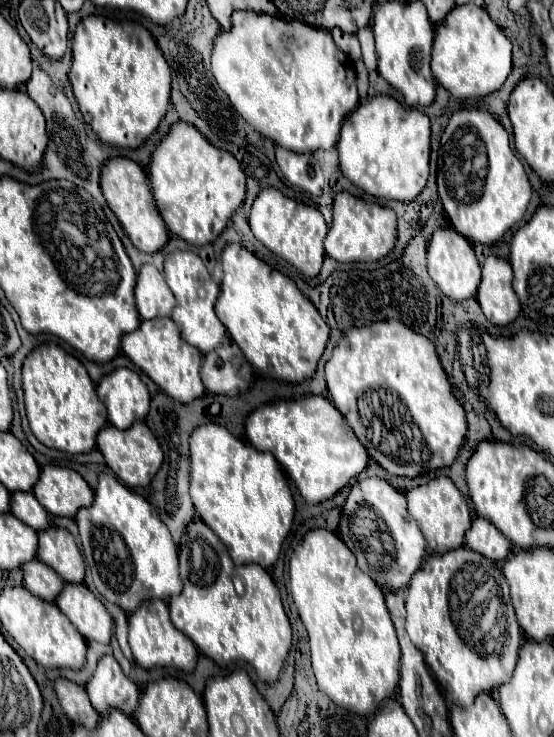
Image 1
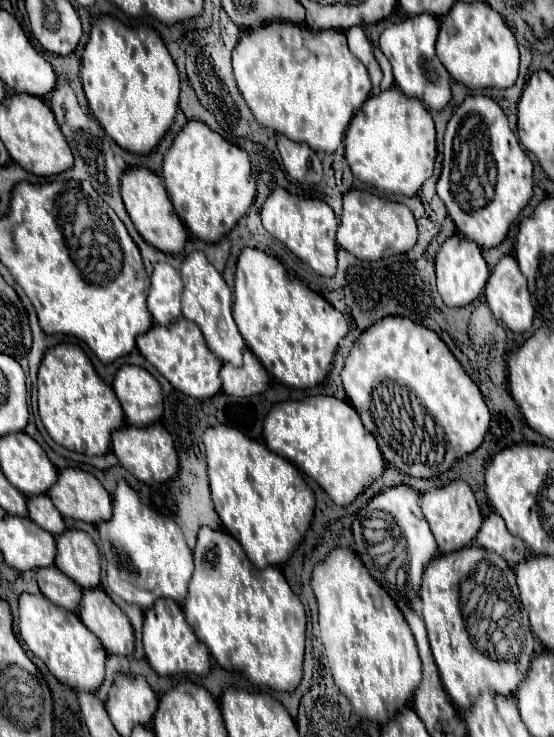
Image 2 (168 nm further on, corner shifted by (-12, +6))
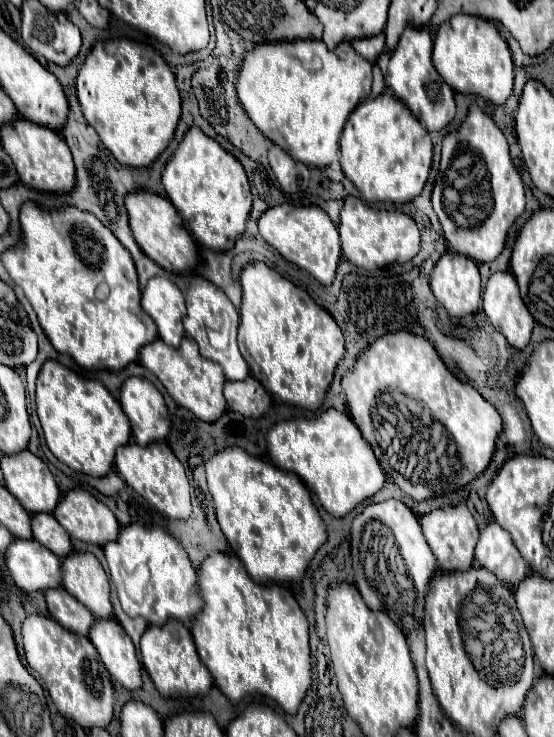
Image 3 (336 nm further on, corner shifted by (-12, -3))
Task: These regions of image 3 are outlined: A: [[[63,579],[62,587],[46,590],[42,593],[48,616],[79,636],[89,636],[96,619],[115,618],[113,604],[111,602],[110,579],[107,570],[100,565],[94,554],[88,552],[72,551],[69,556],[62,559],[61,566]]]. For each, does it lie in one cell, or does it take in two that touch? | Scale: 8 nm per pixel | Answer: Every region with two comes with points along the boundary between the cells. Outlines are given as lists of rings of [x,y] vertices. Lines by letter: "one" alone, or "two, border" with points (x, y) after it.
A: two, border (62, 587), (80, 602), (97, 618)

